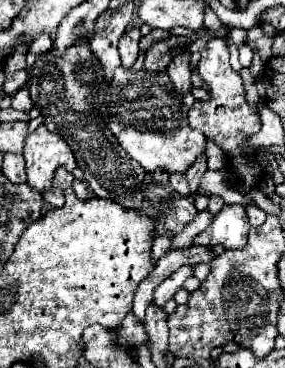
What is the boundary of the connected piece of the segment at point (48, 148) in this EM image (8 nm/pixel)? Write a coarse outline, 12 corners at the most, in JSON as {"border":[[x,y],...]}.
{"border":[[43,124],[27,136],[27,184],[51,190],[59,166],[77,166],[65,140]]}

